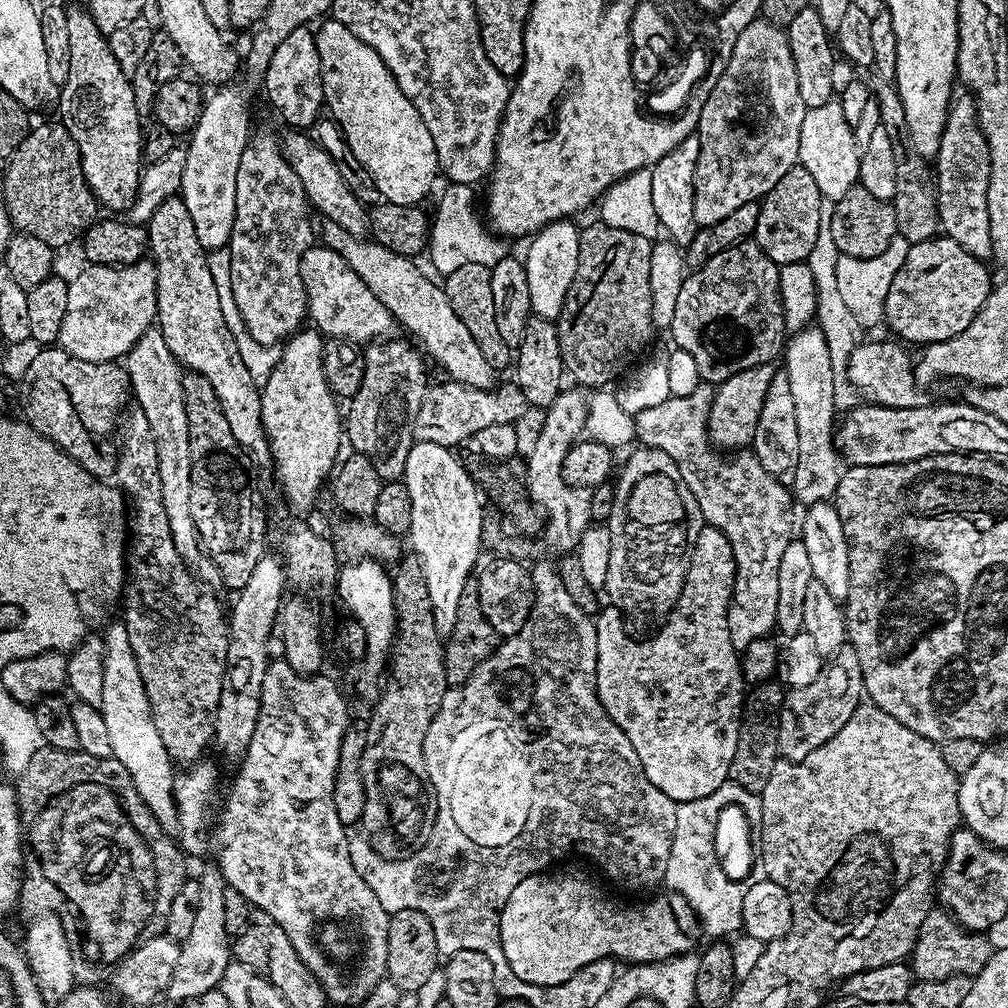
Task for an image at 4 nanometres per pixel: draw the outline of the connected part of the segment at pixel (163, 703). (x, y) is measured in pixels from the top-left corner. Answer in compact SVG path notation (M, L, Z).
M138 410L133 411L128 420L128 437L124 440L124 449L118 452L114 480L130 501L130 543L126 548L126 583L122 588L122 620L128 626L130 650L134 650L138 674L142 674L142 686L146 686L150 714L154 718L154 726L158 726L162 746L166 746L168 757L177 765L191 766L203 757L200 755L214 740L228 649L226 608L216 601L212 593L215 591L209 590L197 579L174 546L166 506L162 504L162 478L158 478L156 444L148 431L146 414Z

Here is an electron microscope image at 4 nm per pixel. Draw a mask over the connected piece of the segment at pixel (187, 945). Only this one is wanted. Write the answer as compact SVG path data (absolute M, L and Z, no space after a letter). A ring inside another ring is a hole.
M219 871L199 873L200 895L198 911L194 917L194 927L180 944L178 963L174 965L174 976L170 978L166 991L167 999L195 1001L217 987L224 971L230 963L230 935L226 930L225 883Z

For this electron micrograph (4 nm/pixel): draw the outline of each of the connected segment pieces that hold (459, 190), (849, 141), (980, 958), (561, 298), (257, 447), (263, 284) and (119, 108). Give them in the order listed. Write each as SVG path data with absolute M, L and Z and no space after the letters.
M445 183L444 193L436 204L436 213L430 216L430 231L426 256L432 259L433 273L440 272L441 277L454 274L469 262L478 262L478 266L491 268L502 258L510 255L509 241L493 232L485 217L476 209L477 189L470 184Z
M839 102L814 106L802 118L802 138L798 138L799 167L810 170L825 200L838 201L860 179L860 150L855 144L853 125L846 122Z
M933 907L924 925L920 927L920 936L916 945L912 947L910 967L916 980L941 980L951 976L976 977L990 962L994 951L994 944L988 941L989 937L983 932L968 932L961 928L952 913L943 907Z
M571 219L556 220L541 228L531 237L532 245L528 256L523 257L526 266L526 282L530 282L530 306L533 313L550 321L560 318L560 311L566 302L570 282L574 282L574 270L578 270L578 250L580 249L579 227L572 225Z
M179 195L170 197L158 206L146 227L150 258L156 265L158 282L155 323L166 340L166 345L181 366L202 374L202 378L206 378L210 386L214 386L214 394L218 394L218 402L222 402L222 414L226 414L226 423L234 438L238 438L244 451L252 457L253 465L260 470L271 469L272 448L268 445L268 435L262 422L261 385L250 378L250 370L246 370L246 362L242 362L242 354L238 354L238 342L222 314L222 302L218 298L218 276L212 273L212 268L208 265L209 253L202 242L198 242L198 234L194 234L194 221L190 218L190 210L186 210L186 202Z
M253 131L242 162L238 162L238 186L234 226L226 245L226 277L234 290L234 302L246 330L258 342L279 345L305 323L308 295L302 282L302 254L313 247L313 209L298 182L298 174L284 157L281 141L272 132Z
M84 7L67 9L66 34L70 38L70 74L58 92L58 116L77 143L90 190L112 211L109 213L120 214L130 208L139 190L144 160L142 114L134 102L130 77L118 66L105 33L94 26L94 18Z

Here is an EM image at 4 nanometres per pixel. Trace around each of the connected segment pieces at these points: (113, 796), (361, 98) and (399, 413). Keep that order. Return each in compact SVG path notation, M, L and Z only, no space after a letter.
M42 747L34 754L34 758L30 758L29 764L26 766L26 770L22 770L18 774L18 779L15 781L14 787L16 790L16 805L20 807L20 827L22 829L23 844L22 844L22 883L20 885L20 899L18 901L19 907L24 907L28 914L39 914L42 912L53 912L58 917L62 926L64 927L64 933L66 934L66 942L70 948L70 958L72 959L72 975L81 985L84 986L96 986L101 982L99 980L107 981L110 976L110 969L119 964L124 957L130 955L135 948L139 948L150 938L161 935L166 929L166 918L170 914L170 905L174 903L174 894L178 894L178 890L184 884L186 879L186 873L184 873L184 859L186 859L185 853L182 851L181 845L177 843L175 839L171 840L169 833L162 825L156 821L154 814L150 814L150 810L142 802L142 798L138 794L138 790L134 786L132 781L132 775L126 770L126 766L122 766L122 762L118 762L114 757L107 756L106 758L98 758L94 754L86 754L82 751L70 750L58 750L57 748Z
M331 18L325 19L319 29L315 29L316 49L320 59L320 73L324 87L324 102L331 119L340 126L348 148L366 166L368 173L374 178L381 197L390 204L421 203L420 199L427 194L440 172L438 154L434 150L434 138L430 138L430 130L426 130L426 122L414 110L410 98L402 94L394 74L382 62L382 58L366 42L362 42L342 22Z
M392 338L387 342L372 342L363 349L362 386L358 386L358 394L351 396L352 409L349 412L347 409L346 412L346 440L347 443L348 440L352 443L351 451L360 452L366 458L370 458L370 462L378 470L381 481L384 482L399 480L404 475L406 456L414 443L412 427L416 416L420 413L424 393L430 387L430 379L428 380L427 374L424 373L425 357L415 347L412 349L406 341L396 339Z

